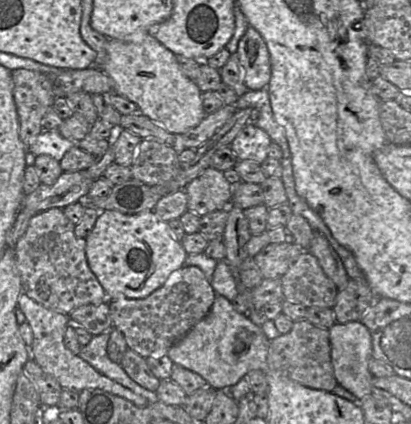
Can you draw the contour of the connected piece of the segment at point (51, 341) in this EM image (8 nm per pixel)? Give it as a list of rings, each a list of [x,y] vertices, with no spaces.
[[[21,292],[18,297],[18,307],[24,313],[26,320],[32,329],[33,342],[29,347],[32,358],[46,373],[55,378],[63,389],[75,390],[77,392],[87,388],[102,389],[114,395],[123,397],[138,407],[145,407],[149,404],[145,397],[134,393],[129,388],[101,374],[79,355],[73,354],[65,346],[64,334],[67,326],[70,324],[70,317],[68,314],[55,312],[45,308],[23,292]]]

